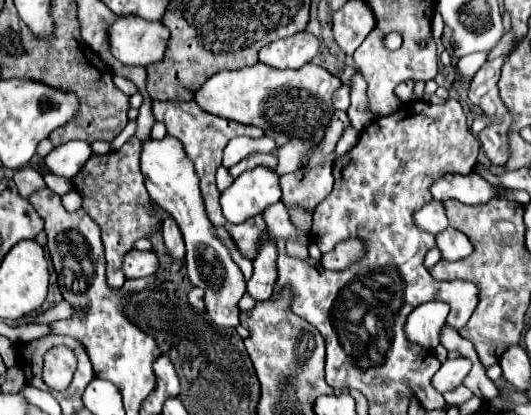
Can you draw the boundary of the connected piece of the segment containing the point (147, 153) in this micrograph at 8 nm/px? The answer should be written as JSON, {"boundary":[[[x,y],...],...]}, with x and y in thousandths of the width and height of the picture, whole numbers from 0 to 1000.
{"boundary":[[[311,328],[307,337],[273,337],[266,352],[266,414],[273,424],[273,448],[284,482],[330,525],[348,573],[352,660],[363,689],[386,699],[386,742],[394,771],[412,790],[450,786],[454,747],[446,733],[461,708],[461,670],[450,641],[435,627],[435,612],[420,593],[420,583],[401,569],[401,540],[394,535],[382,501],[371,419],[363,410],[363,395],[348,376],[341,342],[333,342],[333,333],[326,328]]]}

